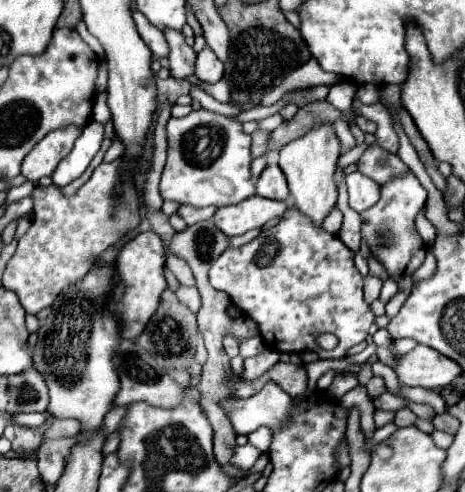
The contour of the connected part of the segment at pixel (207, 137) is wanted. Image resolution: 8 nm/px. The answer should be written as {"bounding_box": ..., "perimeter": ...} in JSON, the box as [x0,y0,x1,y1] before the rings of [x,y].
{"bounding_box":[159,108,255,208],"perimeter":[[[199,108],[185,118],[171,118],[167,122],[167,144],[167,162],[159,186],[163,200],[195,208],[219,208],[239,204],[255,194],[255,182],[251,180],[251,136],[243,132],[239,120]]]}

